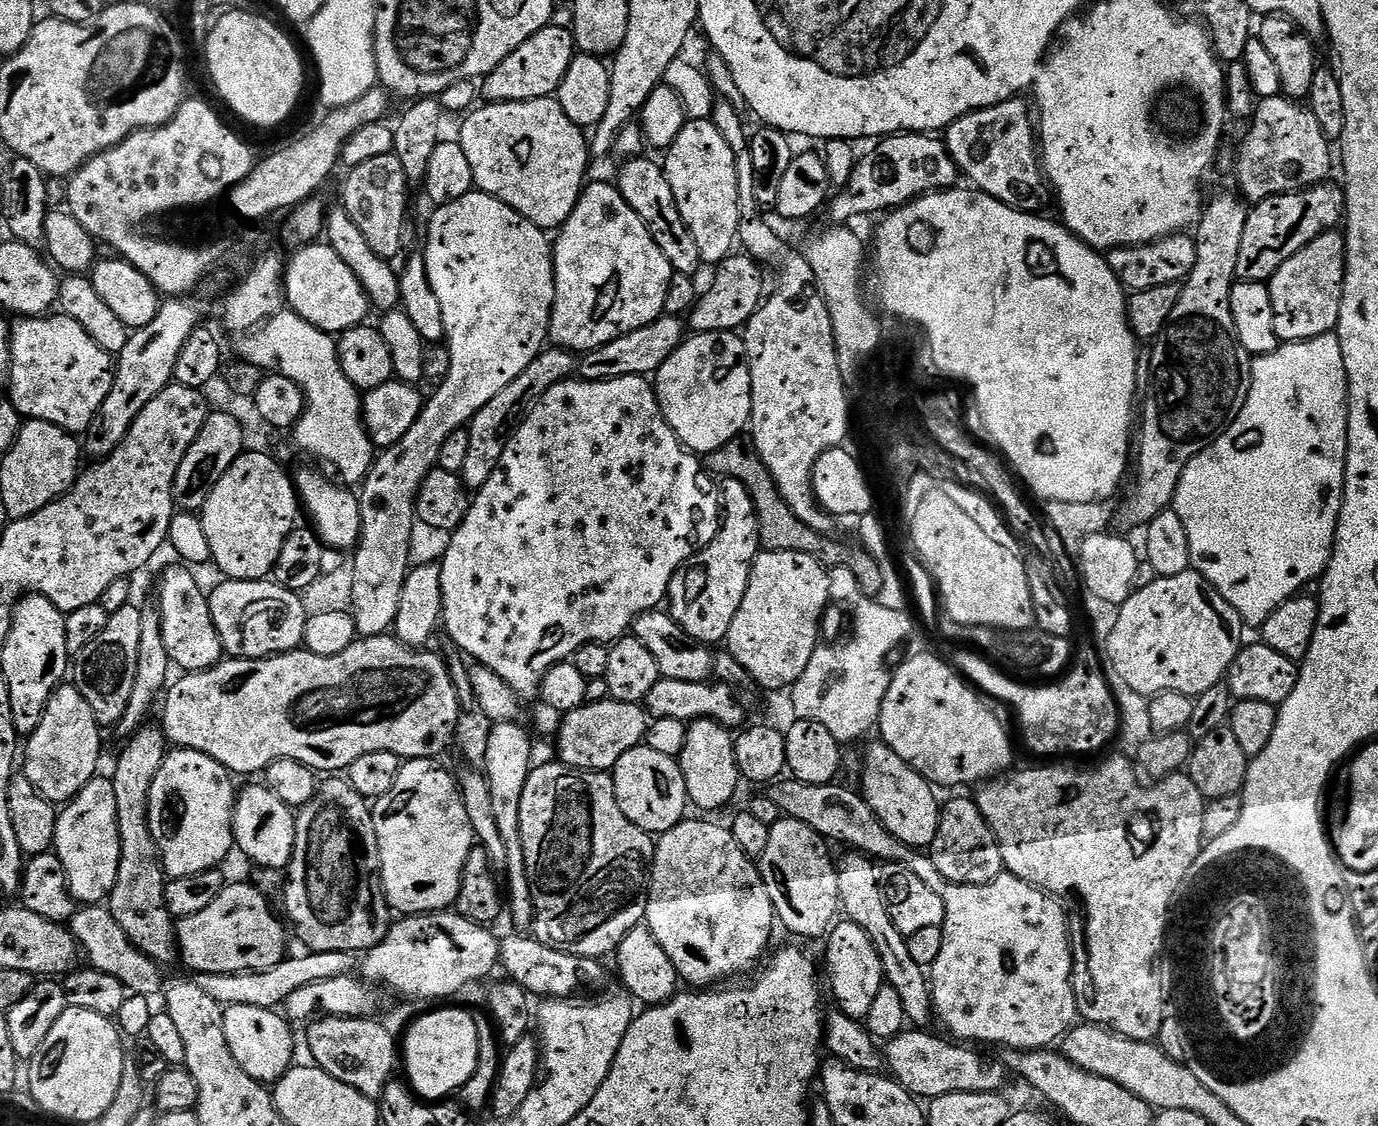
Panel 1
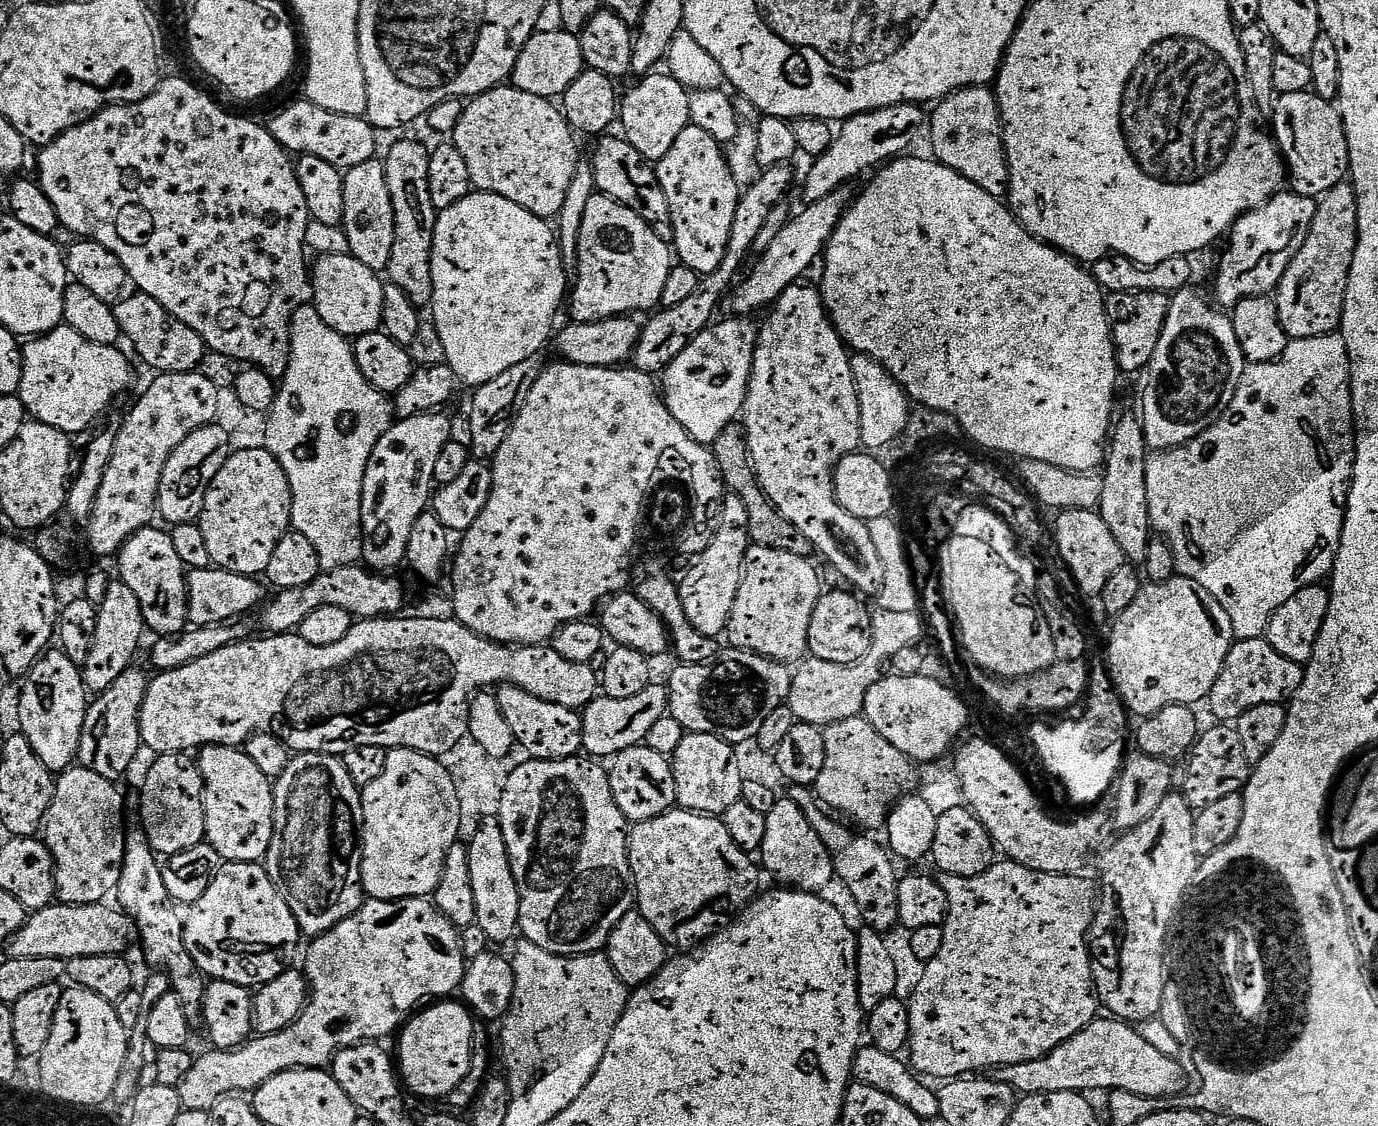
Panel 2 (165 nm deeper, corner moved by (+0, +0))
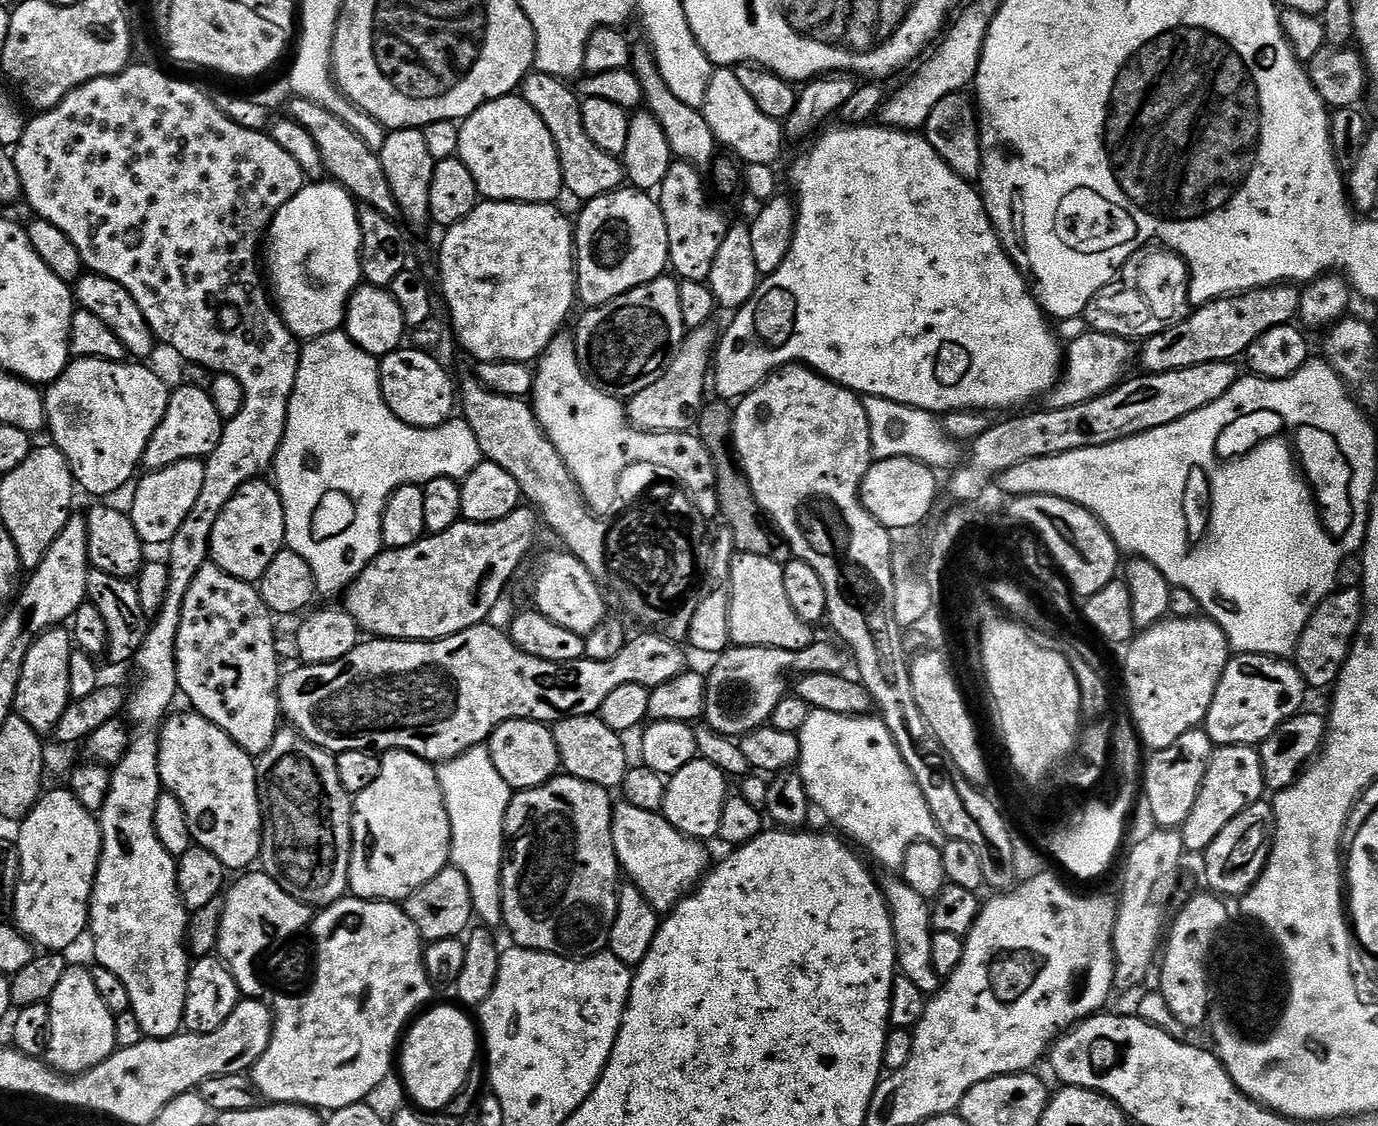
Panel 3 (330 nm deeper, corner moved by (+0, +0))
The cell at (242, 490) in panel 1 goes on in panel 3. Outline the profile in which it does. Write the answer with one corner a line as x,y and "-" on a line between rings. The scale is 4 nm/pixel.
257,478
243,484
226,502
212,531
211,559
226,574
239,580
258,582
266,574
270,562
285,547
286,518
279,490
275,483

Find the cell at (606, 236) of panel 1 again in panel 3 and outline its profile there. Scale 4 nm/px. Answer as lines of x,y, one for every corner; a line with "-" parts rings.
620,186
614,192
595,196
583,205
584,213
574,224
574,259
576,261
576,291
579,303
584,306
603,306
615,296
634,288
647,286
651,280
665,275
669,267
666,220
659,199
647,191
633,186

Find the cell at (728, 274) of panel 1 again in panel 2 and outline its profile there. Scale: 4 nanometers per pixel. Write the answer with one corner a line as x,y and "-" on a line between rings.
816,206
805,207
805,212
798,216
793,215
778,238
770,243
770,248
759,257
753,266
752,273
739,281
740,289
737,290
736,304
744,314
754,314
759,308
767,309
776,303
783,292
796,284
800,276
812,263
817,263
818,257
823,253
830,235
830,224
820,220
820,208

